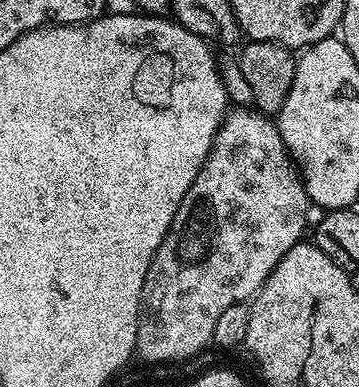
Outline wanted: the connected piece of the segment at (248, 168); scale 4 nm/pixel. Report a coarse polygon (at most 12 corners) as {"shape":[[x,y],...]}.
{"shape":[[230,109],[151,260],[149,362],[213,341],[307,230],[274,119]]}

